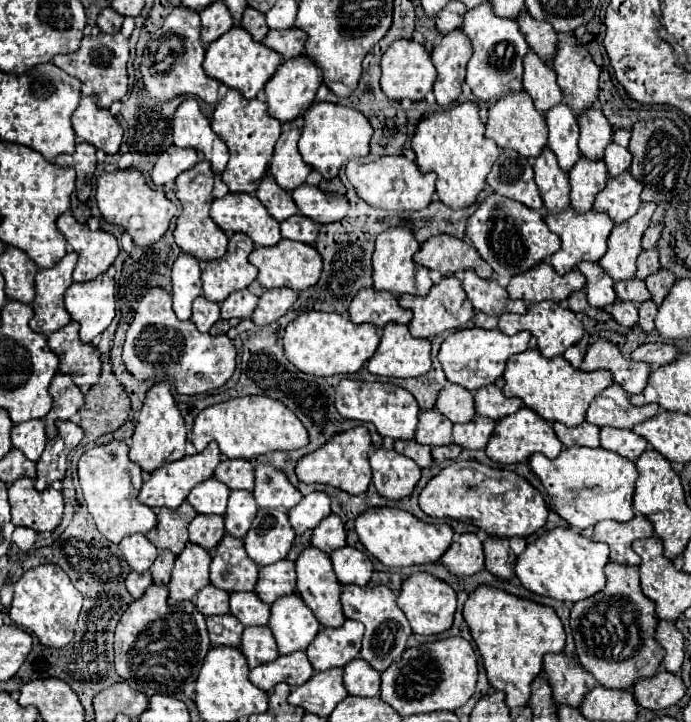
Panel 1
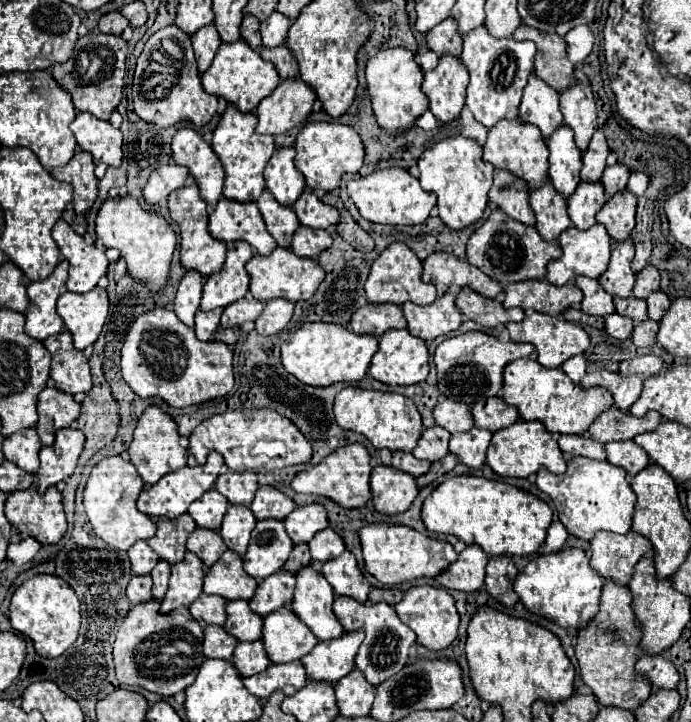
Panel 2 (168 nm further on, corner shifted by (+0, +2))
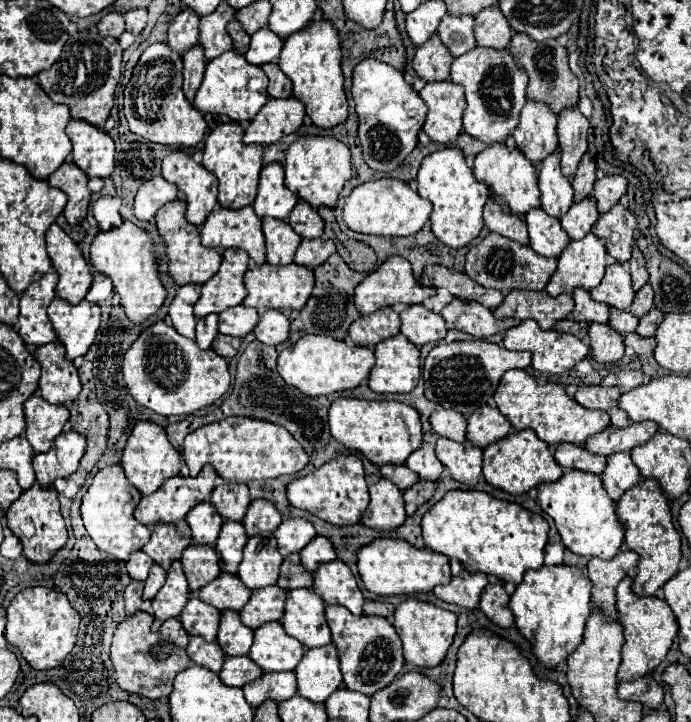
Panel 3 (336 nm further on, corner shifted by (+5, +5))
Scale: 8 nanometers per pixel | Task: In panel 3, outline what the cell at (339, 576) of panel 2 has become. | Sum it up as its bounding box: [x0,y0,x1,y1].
[313,560,365,614]

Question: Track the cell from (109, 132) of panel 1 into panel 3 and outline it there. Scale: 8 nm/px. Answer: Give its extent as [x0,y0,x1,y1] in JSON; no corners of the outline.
[65,120,115,178]

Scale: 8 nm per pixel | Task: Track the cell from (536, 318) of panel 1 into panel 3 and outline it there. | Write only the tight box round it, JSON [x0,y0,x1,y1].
[503,318,589,374]

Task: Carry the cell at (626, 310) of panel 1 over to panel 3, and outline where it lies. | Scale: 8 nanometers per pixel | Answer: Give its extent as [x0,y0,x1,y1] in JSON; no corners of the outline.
[589,324,625,364]

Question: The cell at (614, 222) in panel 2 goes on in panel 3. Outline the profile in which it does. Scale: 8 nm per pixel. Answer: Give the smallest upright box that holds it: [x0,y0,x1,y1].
[593,202,635,262]

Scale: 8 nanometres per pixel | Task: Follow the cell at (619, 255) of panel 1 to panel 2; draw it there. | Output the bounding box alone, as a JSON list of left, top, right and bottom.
[598,239,636,299]

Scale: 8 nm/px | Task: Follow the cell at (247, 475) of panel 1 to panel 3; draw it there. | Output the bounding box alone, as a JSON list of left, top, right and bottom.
[211,482,251,520]

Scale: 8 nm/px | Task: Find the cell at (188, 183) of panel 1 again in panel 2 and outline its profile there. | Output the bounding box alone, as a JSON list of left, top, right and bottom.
[168,183,226,277]

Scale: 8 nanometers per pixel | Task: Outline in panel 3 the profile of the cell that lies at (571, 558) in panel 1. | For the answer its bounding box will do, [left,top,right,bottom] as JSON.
[509,564,591,668]

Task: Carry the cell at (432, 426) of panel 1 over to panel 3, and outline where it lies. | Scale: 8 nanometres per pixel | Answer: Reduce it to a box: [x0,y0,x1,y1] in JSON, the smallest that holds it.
[405,442,443,480]

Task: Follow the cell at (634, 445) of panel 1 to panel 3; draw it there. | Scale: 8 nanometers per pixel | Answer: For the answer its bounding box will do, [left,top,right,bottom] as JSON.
[601,452,641,502]

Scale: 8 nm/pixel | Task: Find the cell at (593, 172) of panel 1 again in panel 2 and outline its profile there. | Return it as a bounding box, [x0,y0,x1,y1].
[568,183,606,231]

